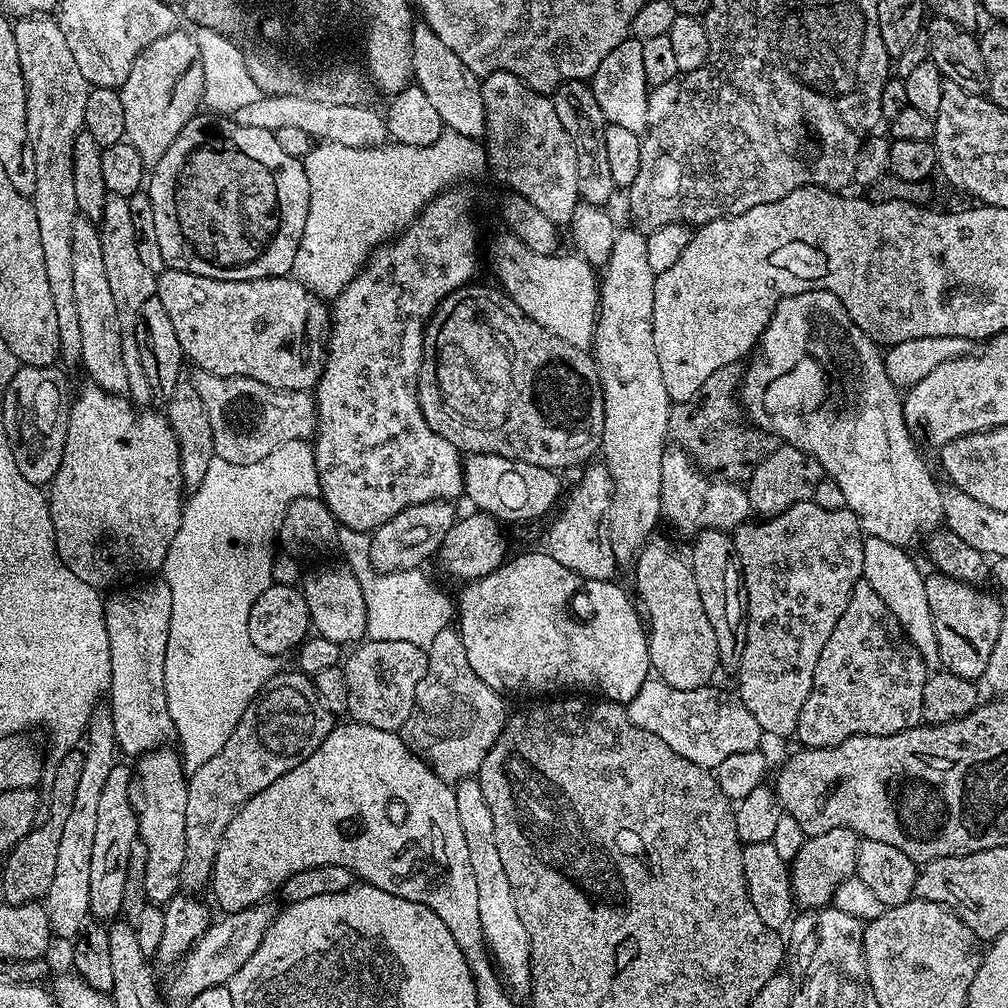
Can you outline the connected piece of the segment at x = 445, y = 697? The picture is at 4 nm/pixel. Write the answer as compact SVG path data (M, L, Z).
M449 626L430 642L428 669L418 682L416 701L410 718L406 718L402 735L406 746L419 760L426 762L438 778L455 785L458 780L475 777L486 754L496 744L508 722L510 709L504 705L505 697L492 689L470 670L466 648L455 627Z

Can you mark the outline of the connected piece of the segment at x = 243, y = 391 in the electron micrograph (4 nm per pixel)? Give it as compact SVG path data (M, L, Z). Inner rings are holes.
M202 371L195 375L190 382L206 408L206 418L210 418L218 459L225 459L234 466L249 466L261 461L284 442L307 441L316 431L316 405L308 392L278 392L245 376L215 376ZM240 420L244 424L256 420L256 428L240 428Z

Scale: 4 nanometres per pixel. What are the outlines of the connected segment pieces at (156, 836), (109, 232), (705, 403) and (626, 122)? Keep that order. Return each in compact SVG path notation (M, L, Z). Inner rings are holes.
M165 746L135 761L130 802L136 811L138 839L146 846L144 899L163 906L181 891L182 862L186 862L186 794L188 776L179 751Z
M108 195L98 227L102 262L106 265L106 279L110 282L110 294L118 310L118 326L122 334L122 363L126 366L126 382L128 383L126 396L133 405L148 406L153 403L152 387L150 382L146 382L146 373L142 370L142 354L138 354L136 321L142 306L146 306L149 298L156 294L157 273L146 270L145 264L140 261L134 243L134 229L130 223L130 206L127 196Z
M740 364L722 366L722 370L714 370L706 382L702 382L702 390L694 398L681 404L673 403L672 413L668 415L669 437L683 448L701 469L718 474L721 480L746 482L774 454L774 450L782 447L779 436L757 428L751 423L738 399L738 389L742 383Z
M635 38L623 40L602 62L598 62L598 70L590 78L594 98L598 98L598 110L602 110L605 121L614 126L622 126L625 130L638 133L648 131L648 93L646 69L642 63L642 43Z

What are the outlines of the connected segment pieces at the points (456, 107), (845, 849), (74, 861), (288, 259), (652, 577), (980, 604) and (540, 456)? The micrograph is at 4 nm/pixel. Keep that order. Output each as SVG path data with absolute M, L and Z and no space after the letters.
M423 22L412 25L412 78L414 83L426 94L428 101L433 104L434 110L438 110L438 118L441 125L449 132L457 132L471 140L479 141L484 135L484 107L482 106L482 90L480 89L481 77L475 76L466 66L462 66L462 58L445 46L442 38L430 30Z
M849 828L826 830L826 834L805 839L797 856L790 862L792 899L797 909L815 910L831 905L838 886L842 886L842 882L851 880L856 875L860 841L861 837Z
M98 706L86 729L88 745L82 748L84 761L78 790L74 790L74 807L66 818L62 839L58 842L58 862L54 865L54 878L42 903L48 912L53 933L57 937L75 937L90 913L90 854L94 851L94 829L98 823L98 797L106 783L110 770L118 763L118 747L114 735L114 723L108 706Z
M197 114L190 122L186 122L186 126L182 126L178 138L170 142L170 150L162 154L162 162L158 162L151 169L146 180L146 191L154 206L154 227L158 229L158 247L162 250L162 258L167 267L186 270L190 274L215 280L257 280L267 276L286 276L291 273L294 254L298 254L298 246L306 230L306 214L310 210L310 182L306 182L303 159L286 154L286 150L278 146L275 131L240 126L224 114Z
M656 543L642 549L634 565L634 596L646 617L648 662L651 671L674 686L674 690L703 688L713 683L712 675L718 672L718 642L714 639L710 618L706 618L706 610L702 610L702 594L698 594L691 563L687 559L679 560Z
M933 571L925 575L924 585L926 602L930 602L930 618L934 618L941 665L962 678L979 681L986 670L986 662L990 662L990 653L994 650L994 641L998 638L1006 608L990 593L983 592L983 587L963 584L943 572Z
M473 282L451 292L447 298L436 307L433 315L429 316L428 324L424 327L424 353L416 379L416 397L420 400L420 409L424 421L433 428L446 442L450 442L461 453L498 454L502 458L510 458L518 462L530 462L534 466L561 470L572 468L575 464L584 466L593 459L592 456L601 451L602 430L604 429L604 395L600 385L600 375L596 369L595 359L585 349L570 346L558 334L550 334L534 318L530 318L511 300L499 287L487 288L484 284Z

